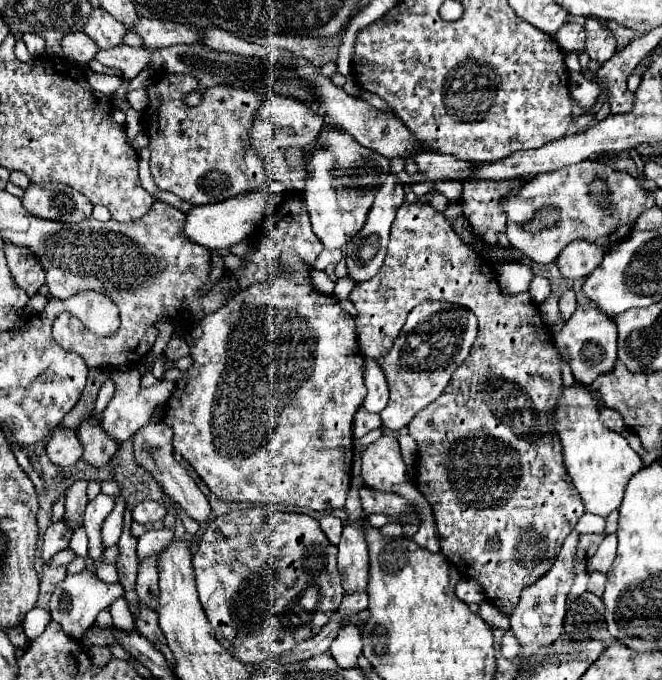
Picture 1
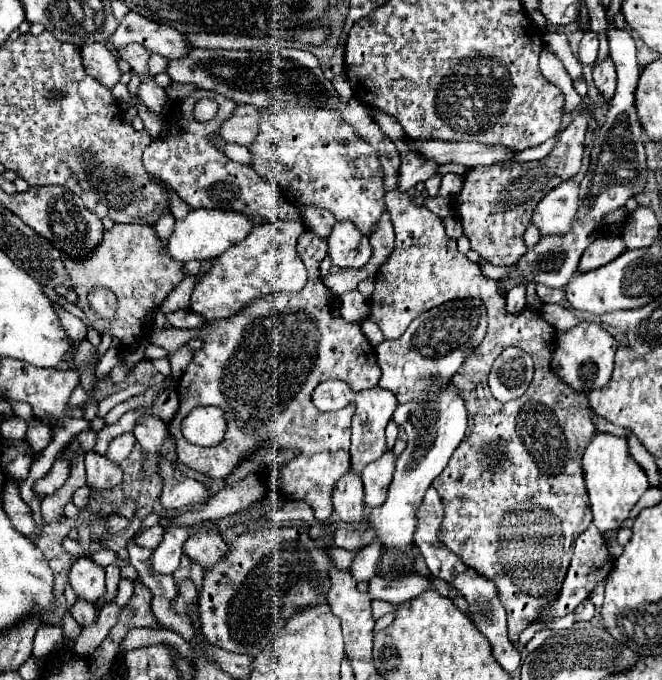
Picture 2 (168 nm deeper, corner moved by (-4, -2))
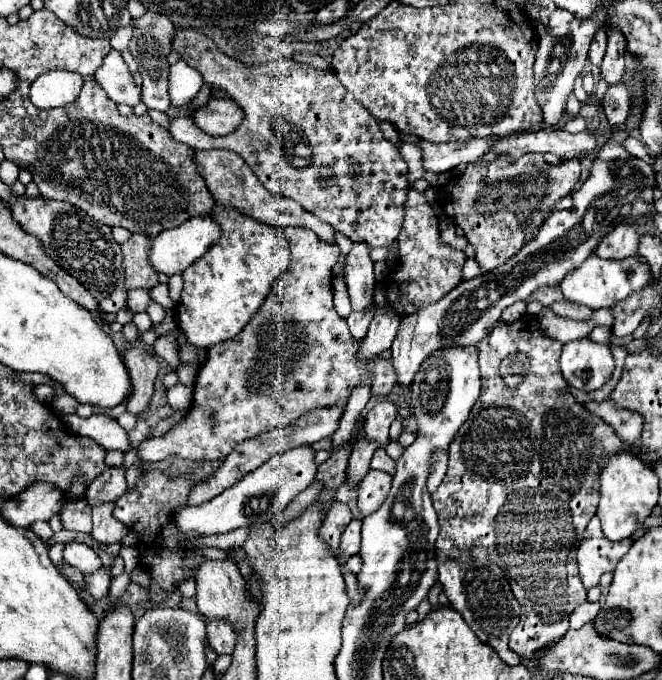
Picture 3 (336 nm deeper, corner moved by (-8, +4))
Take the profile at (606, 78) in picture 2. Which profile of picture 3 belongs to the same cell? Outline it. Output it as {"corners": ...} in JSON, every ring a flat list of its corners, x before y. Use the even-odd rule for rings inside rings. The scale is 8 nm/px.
{"corners":[[624,83,610,85,604,93,604,115,610,127,622,127,630,115,630,95]]}

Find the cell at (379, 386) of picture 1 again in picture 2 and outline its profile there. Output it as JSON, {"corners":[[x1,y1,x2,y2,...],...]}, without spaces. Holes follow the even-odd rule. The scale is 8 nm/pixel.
{"corners":[[372,387,372,389,366,389,366,391,354,393,354,403,356,403,356,413,354,413,354,419,352,419,351,468,358,473,362,473,362,470,370,461,376,461,378,457,382,457,382,451,386,451,384,429,386,429,388,421,392,419,392,413,398,407,398,401,396,401,392,391,386,391,382,387]]}

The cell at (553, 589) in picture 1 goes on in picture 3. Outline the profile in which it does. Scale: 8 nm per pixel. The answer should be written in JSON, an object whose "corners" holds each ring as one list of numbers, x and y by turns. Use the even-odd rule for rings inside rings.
{"corners":[[592,517,588,523,584,537,578,545,576,561,580,567,580,579,586,589,600,583,602,573,612,571,622,555,628,553,632,539,622,541,608,541,600,529,600,519]]}

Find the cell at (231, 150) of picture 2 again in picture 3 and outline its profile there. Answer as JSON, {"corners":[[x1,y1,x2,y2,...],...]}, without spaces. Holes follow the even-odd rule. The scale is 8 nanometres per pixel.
{"corners":[[182,59,170,67,170,99,174,107,188,105,202,85,202,75]]}

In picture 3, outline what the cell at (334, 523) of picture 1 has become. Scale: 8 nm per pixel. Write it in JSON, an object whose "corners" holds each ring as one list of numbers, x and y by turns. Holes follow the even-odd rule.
{"corners":[[352,519,350,525,346,527,346,531,342,533,342,557,338,557,340,561,346,561,348,557,356,555,360,551,360,527,362,527,362,521,360,519]]}

